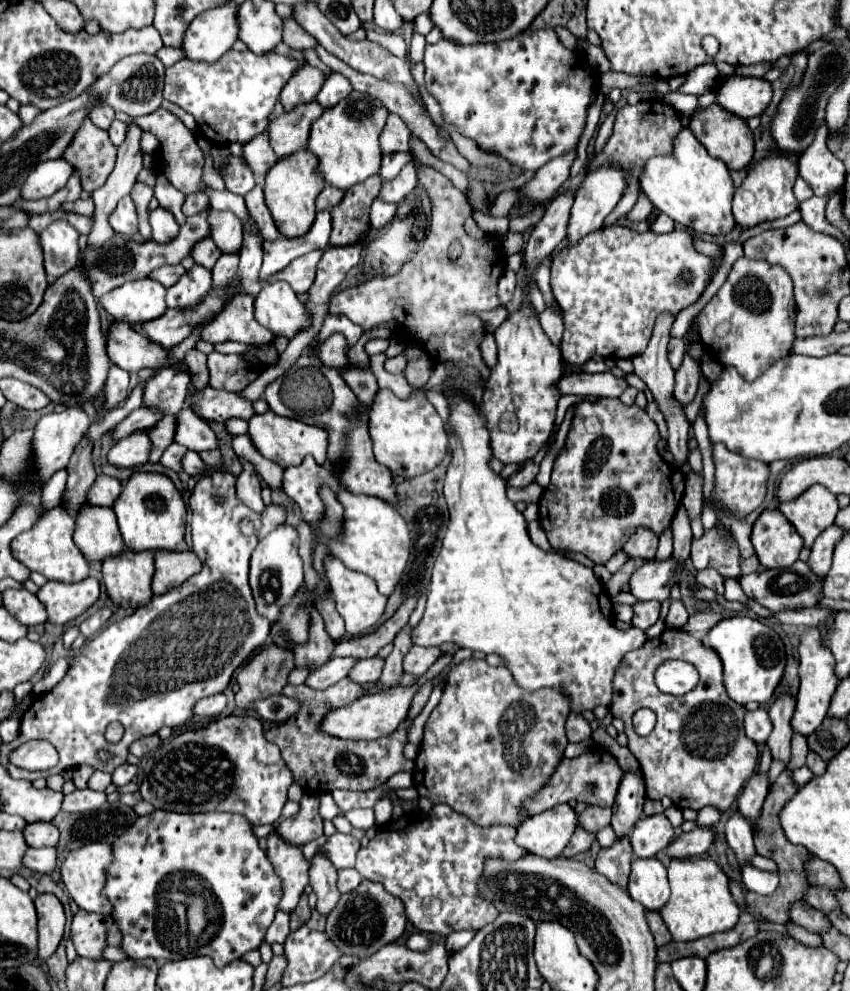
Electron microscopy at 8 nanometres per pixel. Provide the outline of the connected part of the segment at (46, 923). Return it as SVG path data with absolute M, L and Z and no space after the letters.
M40 893L34 899L34 905L38 913L38 957L44 961L62 941L66 915L60 899L52 893Z

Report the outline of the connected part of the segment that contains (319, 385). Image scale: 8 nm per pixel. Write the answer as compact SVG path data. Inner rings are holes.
M302 357L294 367L290 367L282 377L278 377L274 383L270 383L264 391L264 399L268 401L270 409L282 417L290 417L308 425L316 425L328 433L328 459L334 459L340 463L340 457L344 461L340 465L340 479L352 491L354 495L372 495L388 501L390 505L396 505L396 489L394 489L394 475L388 471L388 467L380 465L372 455L372 439L368 435L368 409L356 399L352 389L342 379L340 371L324 367L320 361L312 357ZM362 405L362 411L356 411L356 407ZM344 413L356 413L360 419L358 423L352 423L344 417Z

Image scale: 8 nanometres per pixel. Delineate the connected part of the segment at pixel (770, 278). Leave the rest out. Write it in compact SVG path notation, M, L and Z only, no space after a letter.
M746 257L734 263L726 283L718 289L712 301L696 317L700 341L708 347L710 355L716 357L716 361L722 367L736 367L746 381L754 381L768 367L772 367L772 363L792 353L792 341L796 339L794 321L796 321L796 301L792 293L790 275L778 265L770 265L766 261L752 261Z

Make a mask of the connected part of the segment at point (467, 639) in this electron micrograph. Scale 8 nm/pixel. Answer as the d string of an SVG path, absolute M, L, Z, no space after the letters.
M456 389L442 391L448 407L452 461L446 471L444 497L450 509L450 525L442 541L442 551L434 563L426 611L414 629L414 643L422 647L438 647L444 641L456 643L460 649L494 653L504 659L506 669L516 683L528 691L542 687L558 689L570 699L570 711L594 711L598 705L610 705L614 689L614 673L620 659L628 651L638 649L646 635L640 629L620 631L614 625L612 601L592 569L568 559L562 553L542 551L528 537L528 525L522 513L506 497L506 479L492 471L488 427L480 415L480 405Z

